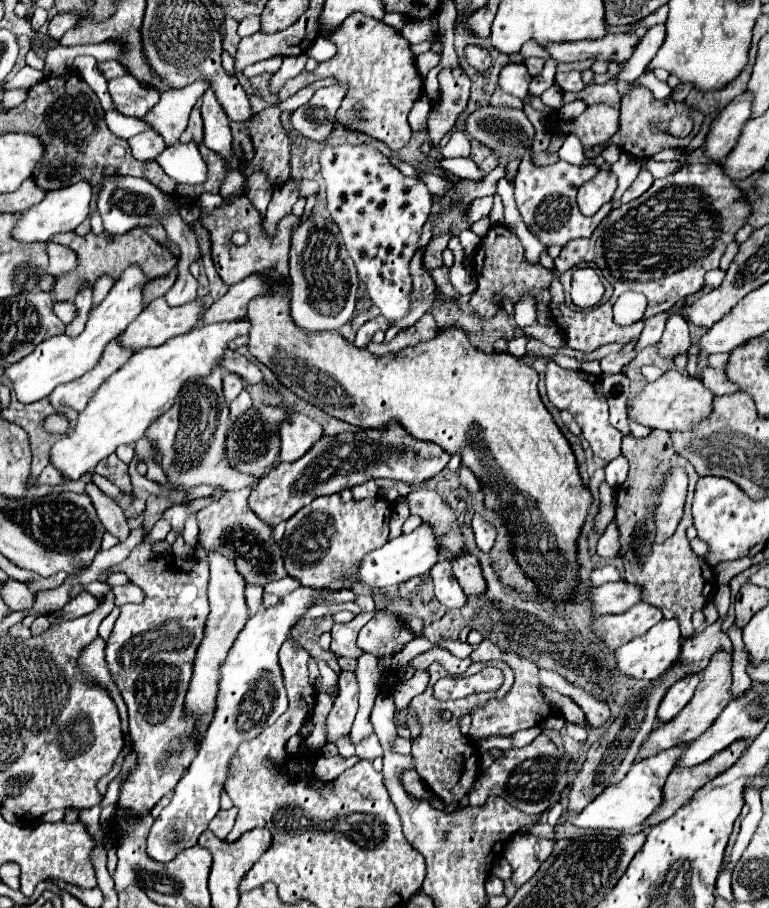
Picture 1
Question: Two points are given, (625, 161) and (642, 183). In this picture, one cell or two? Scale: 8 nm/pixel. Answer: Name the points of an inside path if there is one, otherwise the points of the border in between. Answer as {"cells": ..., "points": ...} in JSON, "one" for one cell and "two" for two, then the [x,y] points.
{"cells":"two","points":[[620,200],[623,197],[625,190],[627,190],[627,188],[631,186],[633,180],[637,178],[639,172],[642,169]]}

